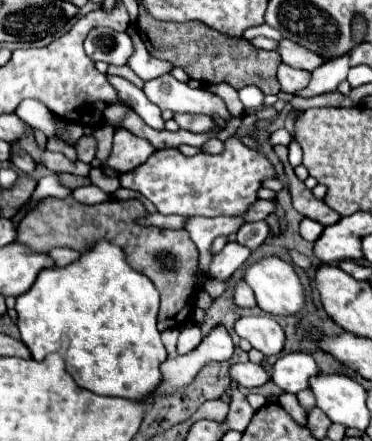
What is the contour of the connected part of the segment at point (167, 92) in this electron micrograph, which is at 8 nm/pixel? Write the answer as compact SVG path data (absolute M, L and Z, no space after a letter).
M172 75L144 81L144 93L160 109L170 109L174 113L204 113L210 117L218 115L224 121L230 119L230 113L218 95L204 89L190 89Z

